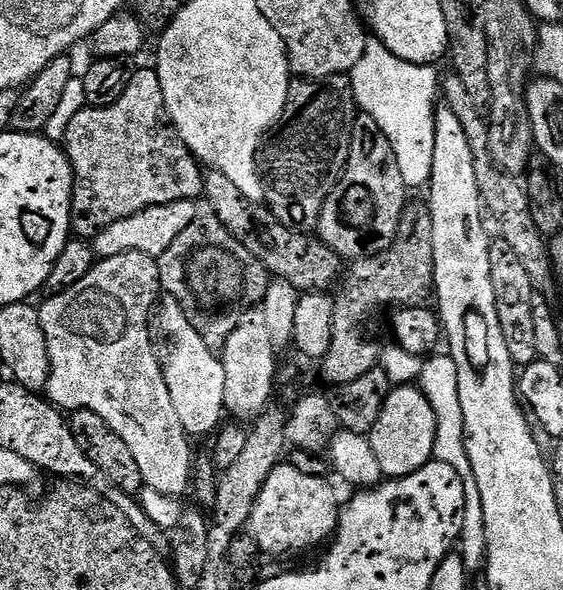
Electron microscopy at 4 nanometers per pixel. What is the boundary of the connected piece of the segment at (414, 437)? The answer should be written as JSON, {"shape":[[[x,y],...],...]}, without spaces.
{"shape":[[[412,383],[394,387],[383,402],[383,410],[379,410],[375,426],[367,434],[382,477],[410,476],[434,459],[436,429],[435,410],[431,410],[431,402],[427,402],[420,387]]]}

